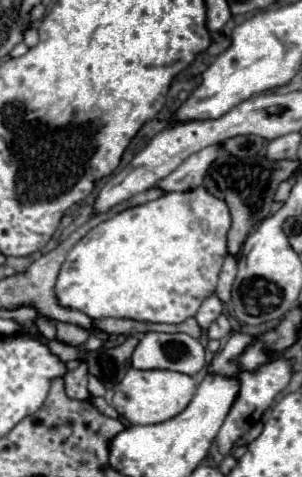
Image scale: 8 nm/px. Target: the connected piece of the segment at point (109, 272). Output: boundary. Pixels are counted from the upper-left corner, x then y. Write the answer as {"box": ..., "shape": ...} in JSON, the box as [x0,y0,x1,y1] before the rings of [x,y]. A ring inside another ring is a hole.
{"box":[56,188,230,324],"shape":[[[194,188],[188,192],[168,192],[166,198],[124,210],[110,220],[92,228],[70,252],[66,266],[56,280],[56,298],[60,306],[74,308],[90,316],[102,318],[132,318],[144,322],[180,324],[198,312],[198,306],[210,296],[218,282],[218,272],[226,258],[226,234],[230,228],[230,212],[226,204],[206,190]]]}

